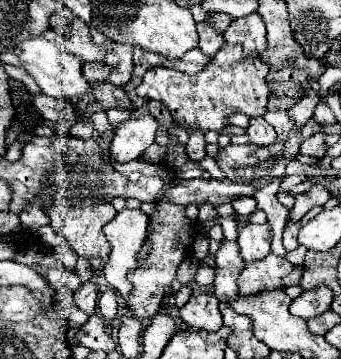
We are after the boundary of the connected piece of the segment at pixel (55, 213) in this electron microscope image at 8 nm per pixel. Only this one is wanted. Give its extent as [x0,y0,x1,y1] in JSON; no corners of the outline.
[45,204,117,260]

